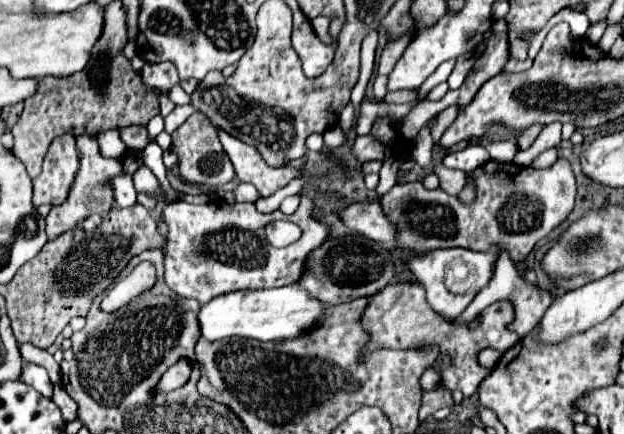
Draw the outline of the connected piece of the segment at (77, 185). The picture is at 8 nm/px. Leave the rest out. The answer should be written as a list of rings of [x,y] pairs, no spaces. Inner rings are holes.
[[[84,133],[84,135],[76,137],[76,147],[80,151],[78,177],[74,179],[74,187],[72,187],[66,203],[62,203],[58,207],[52,207],[48,217],[46,217],[48,239],[56,239],[56,237],[60,237],[62,233],[66,233],[66,231],[70,231],[74,227],[80,227],[82,221],[90,217],[90,213],[98,213],[98,215],[104,217],[112,209],[112,205],[114,205],[114,189],[112,189],[110,181],[112,181],[112,177],[124,173],[122,163],[118,159],[106,159],[106,157],[100,155],[96,137]],[[90,205],[92,205],[92,209],[90,209]]]

